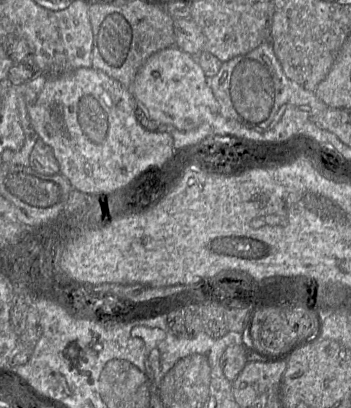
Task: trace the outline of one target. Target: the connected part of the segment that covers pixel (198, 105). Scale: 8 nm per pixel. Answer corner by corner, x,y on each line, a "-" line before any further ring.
177,47
152,54
138,70
130,91
149,117
167,128
189,131
218,112
218,102
195,56

